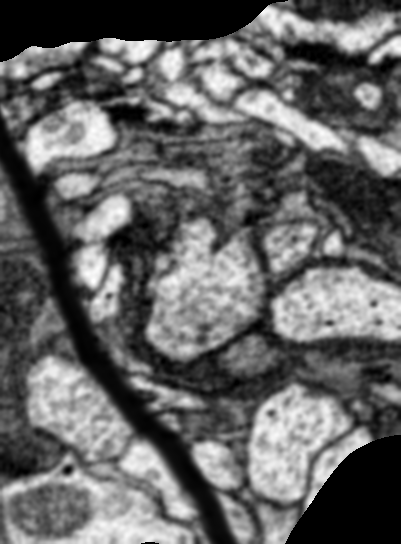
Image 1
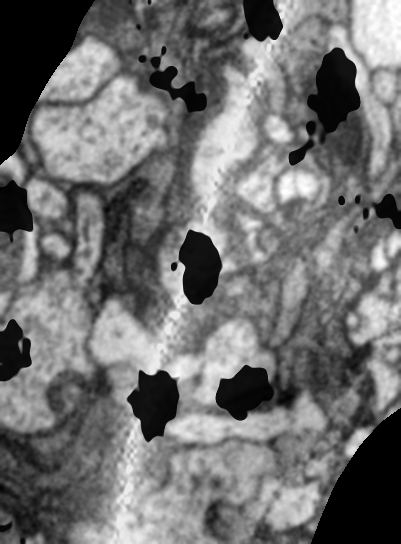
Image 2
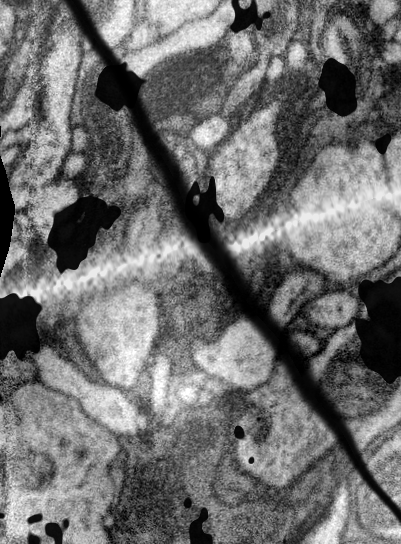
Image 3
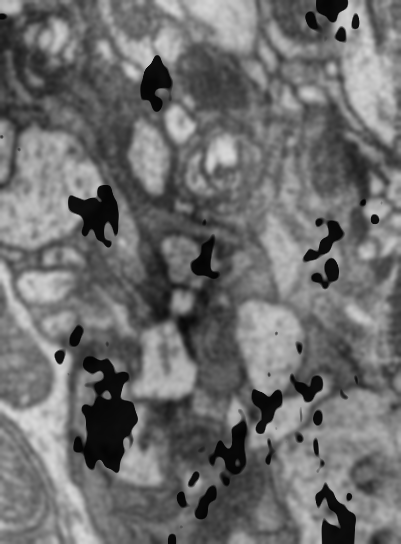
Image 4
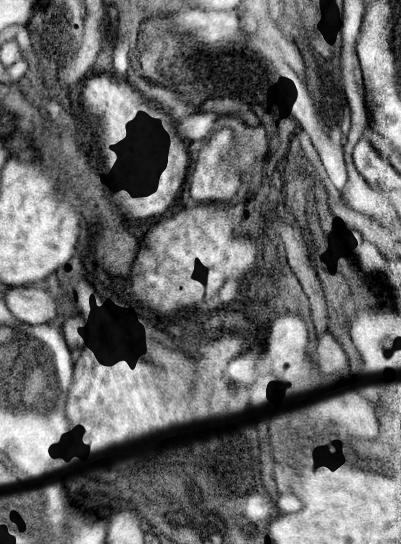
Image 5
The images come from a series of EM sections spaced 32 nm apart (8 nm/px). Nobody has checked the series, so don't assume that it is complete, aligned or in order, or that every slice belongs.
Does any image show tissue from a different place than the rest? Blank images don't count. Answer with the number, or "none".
none

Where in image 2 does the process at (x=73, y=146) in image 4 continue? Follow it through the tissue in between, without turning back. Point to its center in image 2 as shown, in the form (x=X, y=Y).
(x=100, y=143)

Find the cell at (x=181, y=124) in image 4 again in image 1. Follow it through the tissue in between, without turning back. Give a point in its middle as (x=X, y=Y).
(x=332, y=247)

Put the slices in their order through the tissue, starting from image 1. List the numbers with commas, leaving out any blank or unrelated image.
1, 5, 2, 3, 4

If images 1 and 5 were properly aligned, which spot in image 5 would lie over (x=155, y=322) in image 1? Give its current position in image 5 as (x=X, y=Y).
(x=175, y=303)

